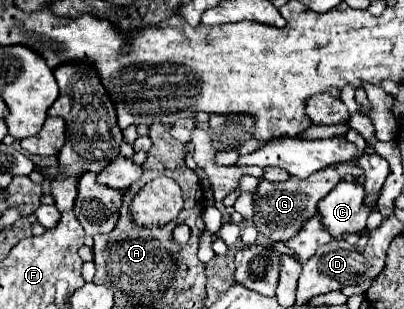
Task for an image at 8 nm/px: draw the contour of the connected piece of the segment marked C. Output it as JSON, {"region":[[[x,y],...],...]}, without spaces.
{"region":[[[341,181],[323,201],[319,201],[317,213],[331,237],[343,239],[347,233],[363,231],[371,211],[363,207],[363,187],[351,181]]]}

